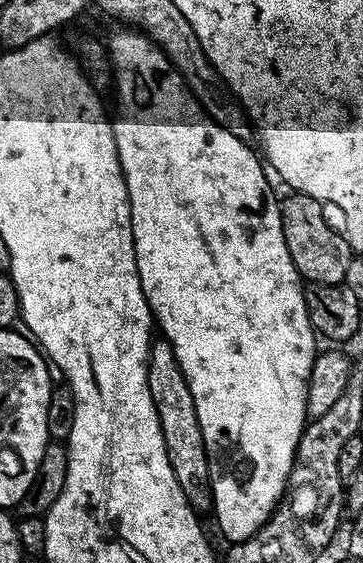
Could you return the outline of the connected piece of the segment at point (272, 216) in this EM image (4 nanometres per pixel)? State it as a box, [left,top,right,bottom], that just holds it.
[108,29,316,543]

